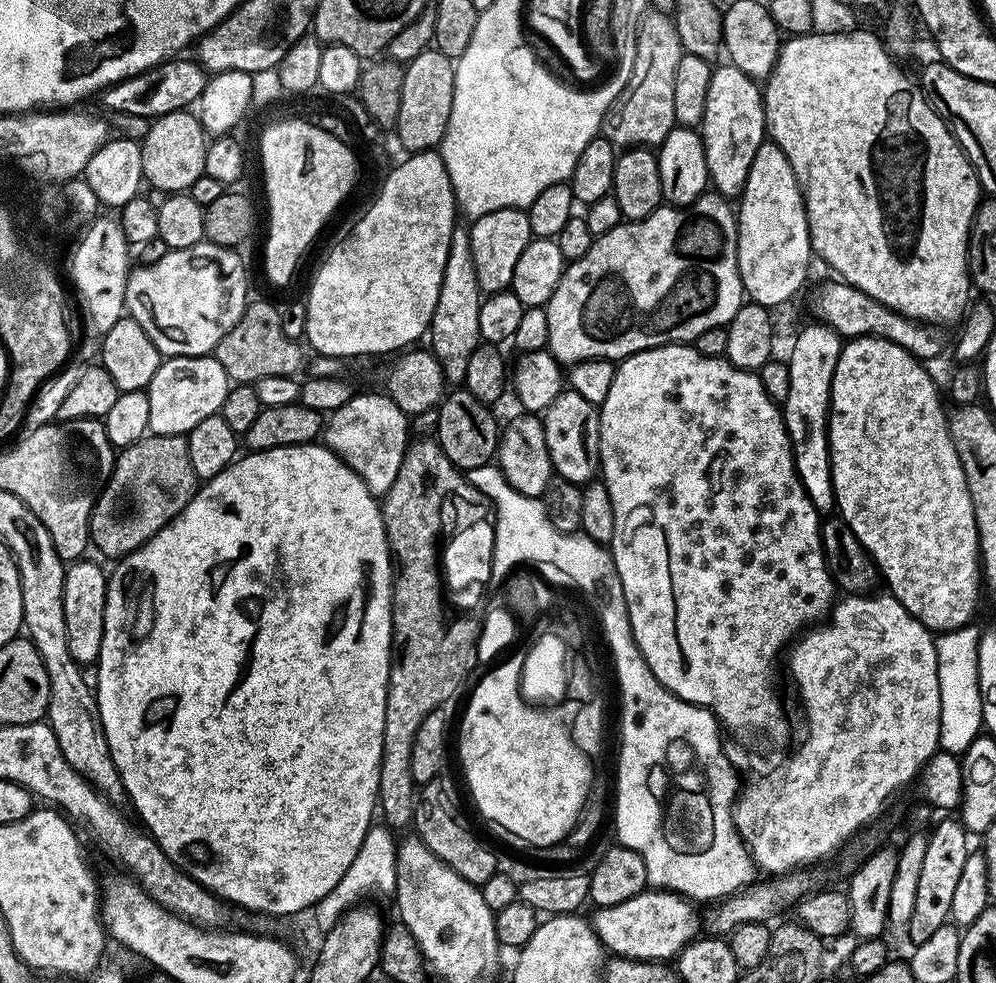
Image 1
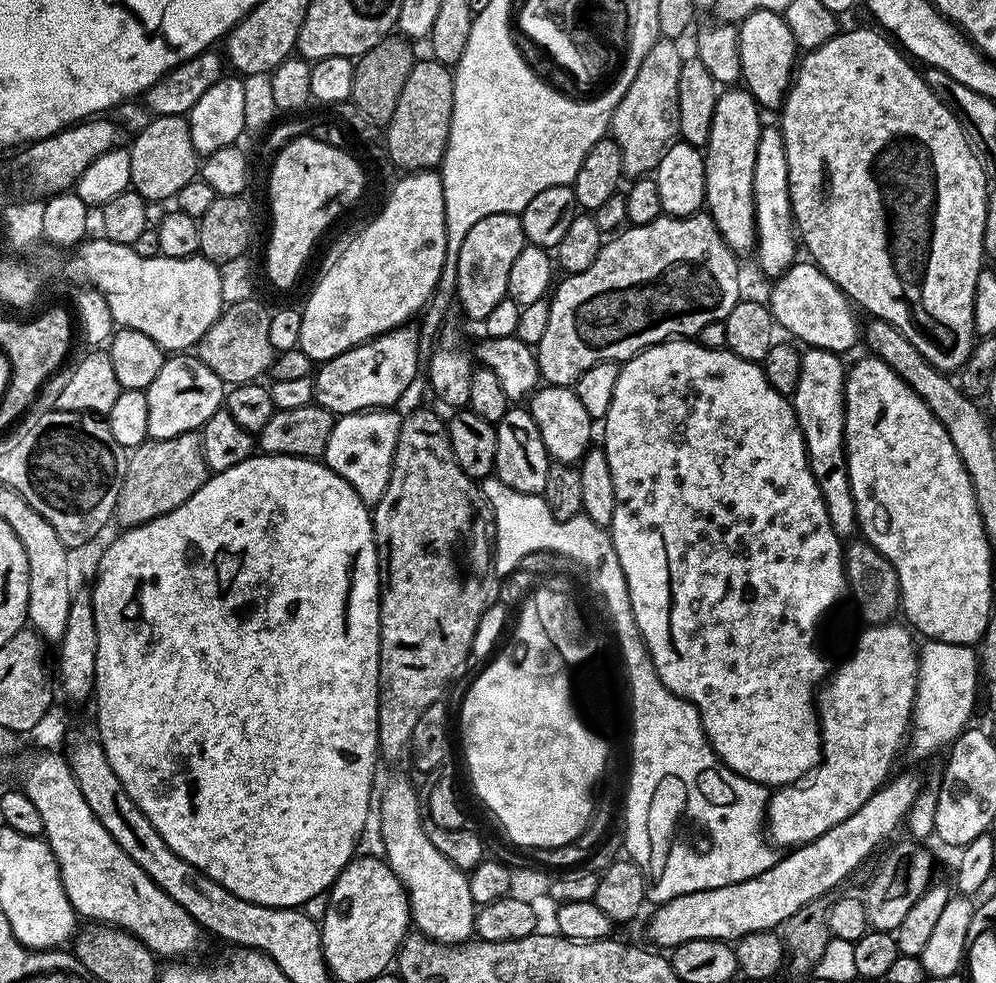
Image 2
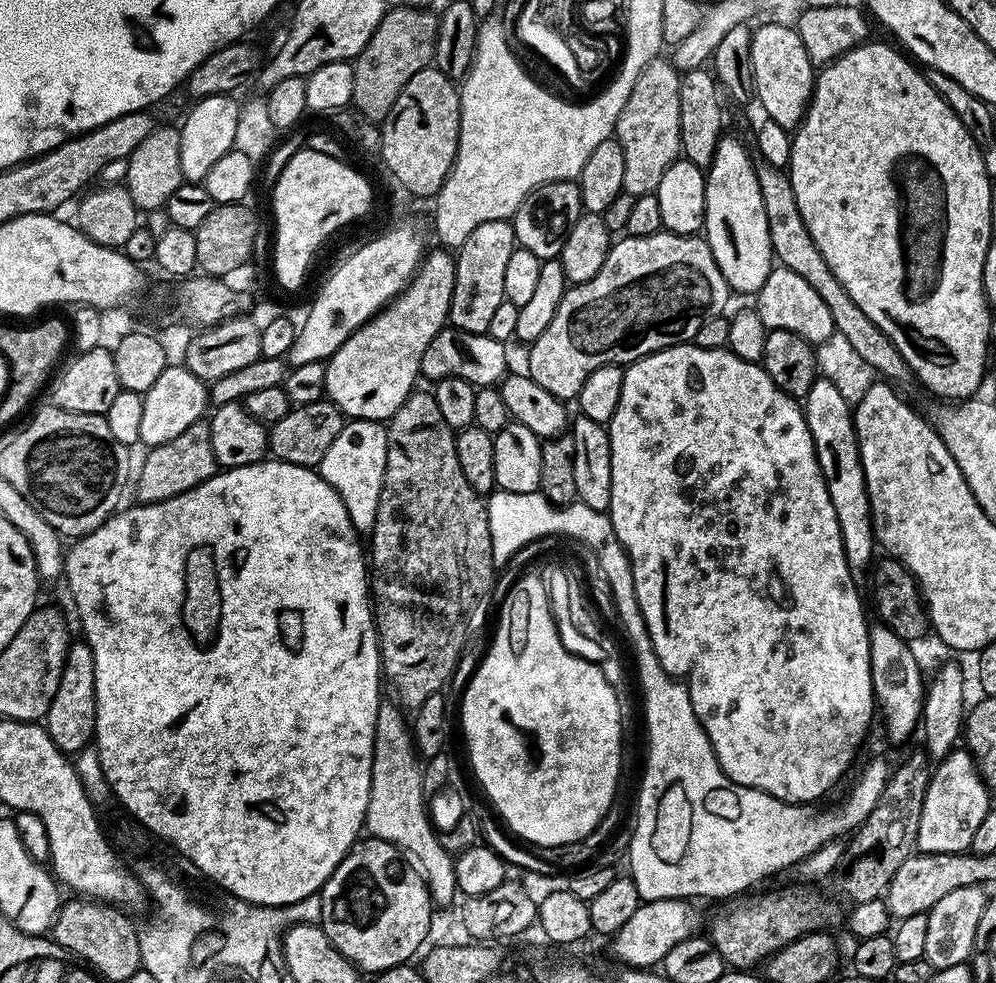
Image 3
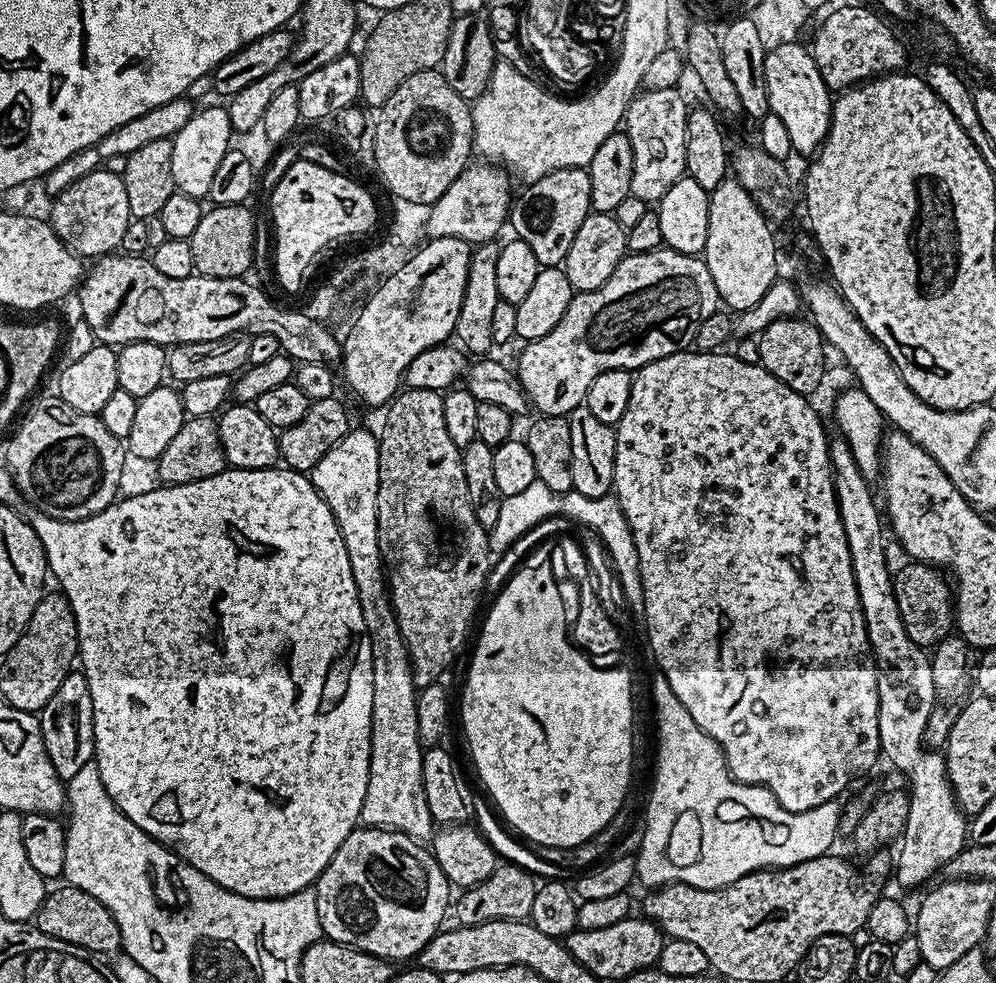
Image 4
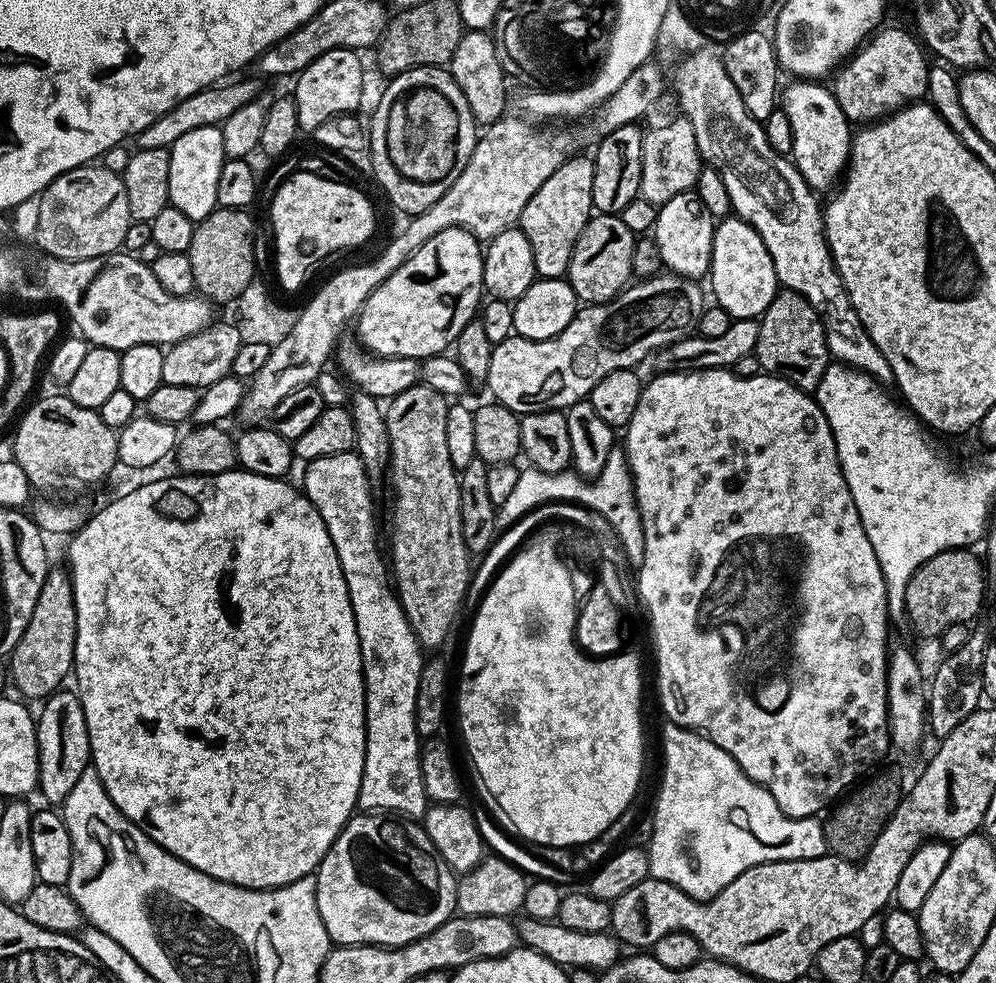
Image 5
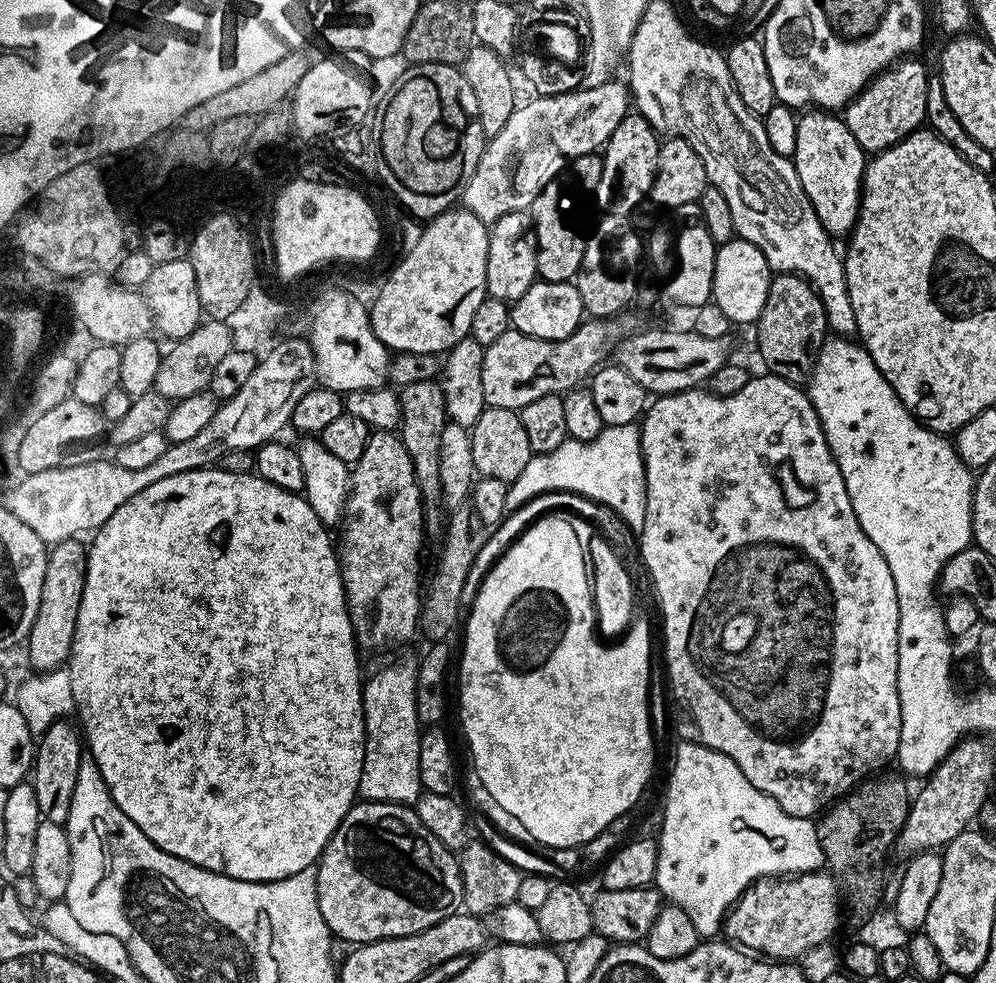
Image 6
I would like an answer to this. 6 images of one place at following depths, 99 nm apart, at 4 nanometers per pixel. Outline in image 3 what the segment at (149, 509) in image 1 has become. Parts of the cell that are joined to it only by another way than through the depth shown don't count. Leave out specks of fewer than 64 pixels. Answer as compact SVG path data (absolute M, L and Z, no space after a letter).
M204 418L186 426L178 438L170 438L170 442L162 442L147 451L142 474L136 482L136 500L141 504L153 504L178 494L186 494L186 490L194 490L218 471L214 442L210 442L210 426Z

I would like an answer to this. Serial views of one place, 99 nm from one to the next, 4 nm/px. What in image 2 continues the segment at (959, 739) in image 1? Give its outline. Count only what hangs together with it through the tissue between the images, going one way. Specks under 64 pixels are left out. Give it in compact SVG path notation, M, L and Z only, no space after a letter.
M928 640L919 649L920 677L916 683L916 697L912 707L912 729L906 744L906 756L924 760L938 748L947 749L969 727L968 719L976 708L976 676L978 680L978 652L967 644L951 644Z

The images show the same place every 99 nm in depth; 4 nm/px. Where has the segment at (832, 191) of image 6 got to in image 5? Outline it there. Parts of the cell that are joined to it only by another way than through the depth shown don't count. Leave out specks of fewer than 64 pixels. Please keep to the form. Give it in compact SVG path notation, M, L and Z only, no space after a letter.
M799 78L788 83L783 85L778 104L786 118L790 118L790 130L794 134L790 159L809 188L820 194L824 191L827 193L843 177L848 167L853 129L848 129L851 128L850 122L846 114L842 114L842 106L838 106L831 87L824 85L823 88L823 83Z

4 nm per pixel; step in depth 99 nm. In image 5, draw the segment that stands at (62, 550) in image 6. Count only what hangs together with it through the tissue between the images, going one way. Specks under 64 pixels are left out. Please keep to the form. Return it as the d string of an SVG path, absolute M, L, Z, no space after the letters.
M49 567L42 582L42 590L38 594L38 602L34 602L34 614L30 614L30 622L26 630L22 630L22 638L18 638L14 650L10 653L10 684L13 689L16 687L21 692L19 695L25 701L43 701L57 691L63 685L60 683L67 676L69 679L74 672L74 586L71 575L63 567L60 568Z

